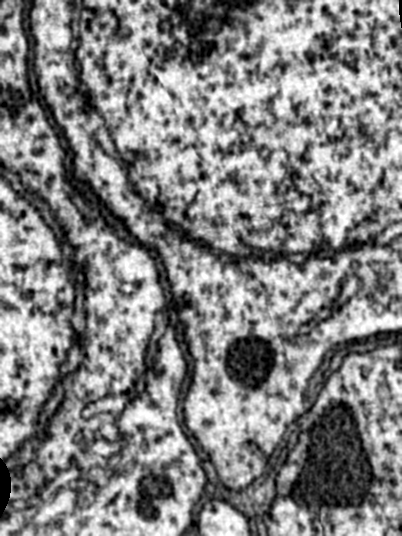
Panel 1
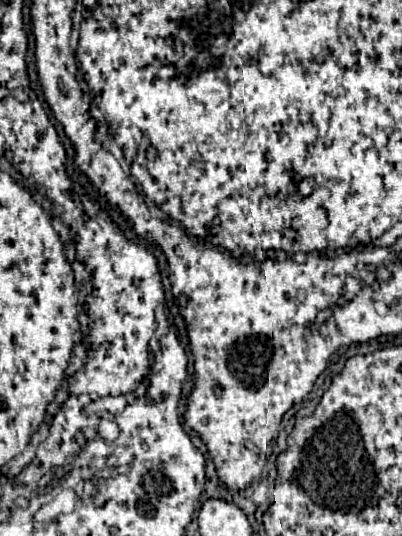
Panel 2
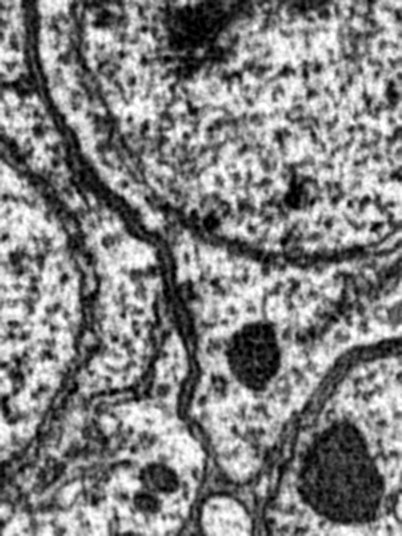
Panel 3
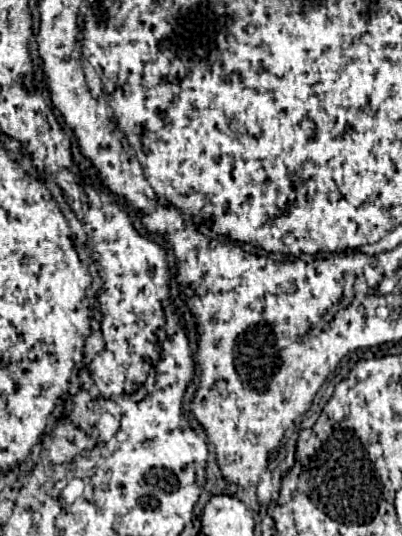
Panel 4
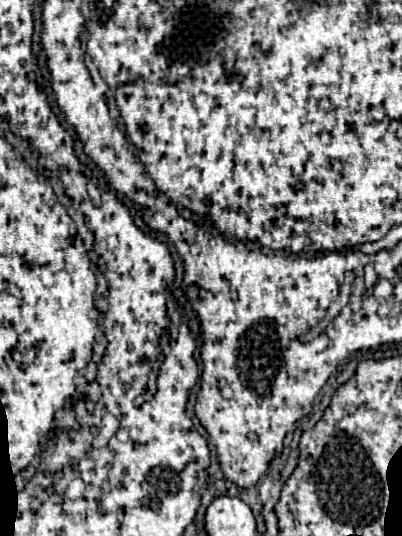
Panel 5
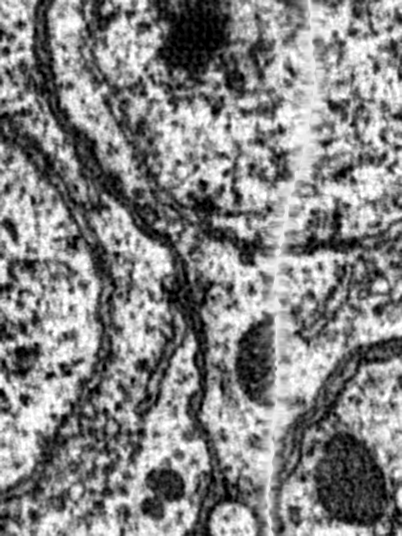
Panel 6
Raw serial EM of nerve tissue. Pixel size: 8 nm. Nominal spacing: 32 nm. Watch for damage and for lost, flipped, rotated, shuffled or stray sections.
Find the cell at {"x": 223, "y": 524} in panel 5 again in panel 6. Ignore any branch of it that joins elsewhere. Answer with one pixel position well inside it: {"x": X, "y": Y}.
{"x": 232, "y": 526}

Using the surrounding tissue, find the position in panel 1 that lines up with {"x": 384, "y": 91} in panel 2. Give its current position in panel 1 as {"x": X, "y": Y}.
{"x": 382, "y": 89}

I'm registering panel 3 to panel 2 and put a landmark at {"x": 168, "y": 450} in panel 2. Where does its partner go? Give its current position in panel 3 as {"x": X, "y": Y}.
{"x": 167, "y": 443}

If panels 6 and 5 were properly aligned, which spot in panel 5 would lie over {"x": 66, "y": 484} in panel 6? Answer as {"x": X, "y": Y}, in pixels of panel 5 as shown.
{"x": 66, "y": 480}

